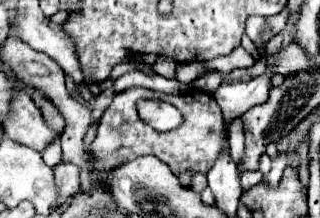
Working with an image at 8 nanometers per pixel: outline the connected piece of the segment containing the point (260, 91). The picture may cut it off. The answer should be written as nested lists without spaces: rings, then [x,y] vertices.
[[[269,63],[267,71],[261,77],[255,77],[249,81],[237,81],[237,83],[221,83],[221,87],[217,87],[213,97],[223,111],[225,123],[239,117],[249,107],[265,103],[269,99],[271,75],[275,73],[273,69],[275,69],[275,63]]]

